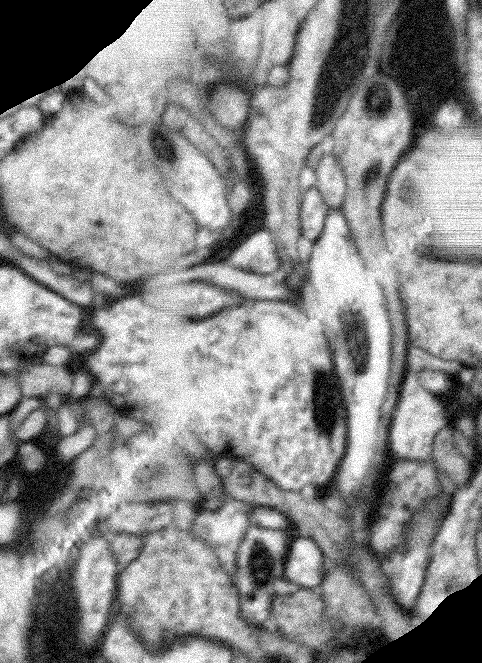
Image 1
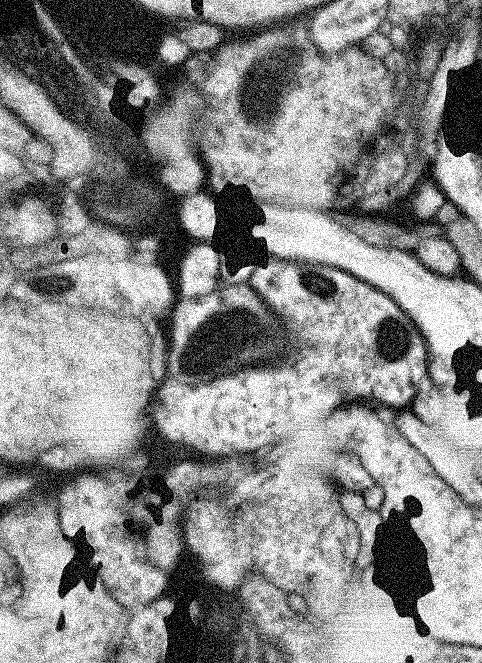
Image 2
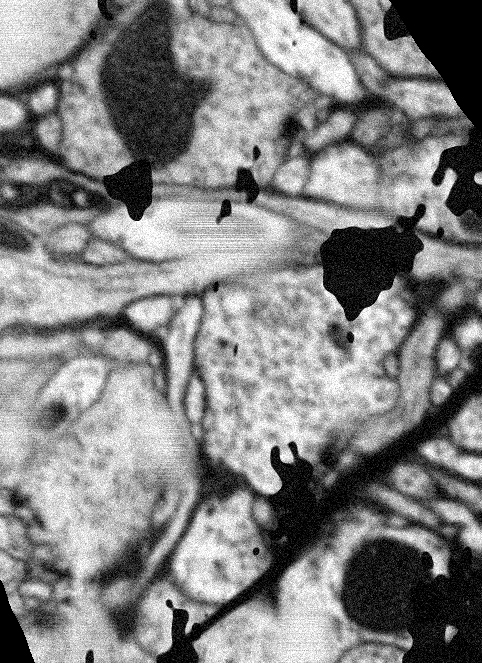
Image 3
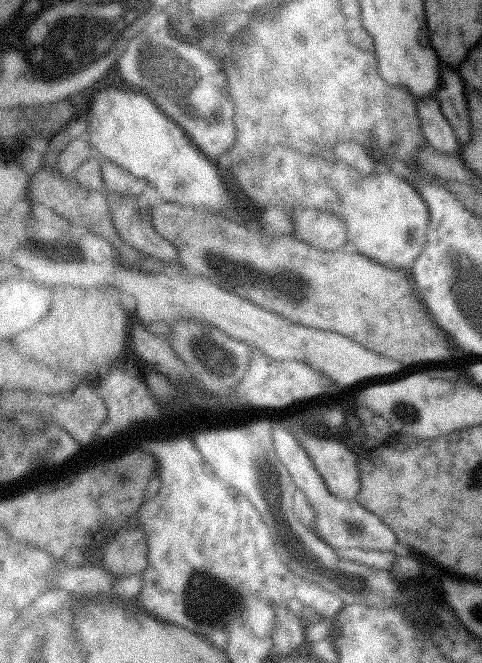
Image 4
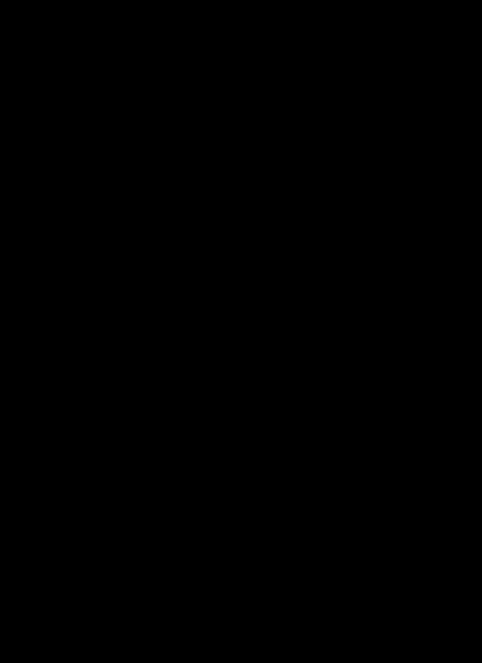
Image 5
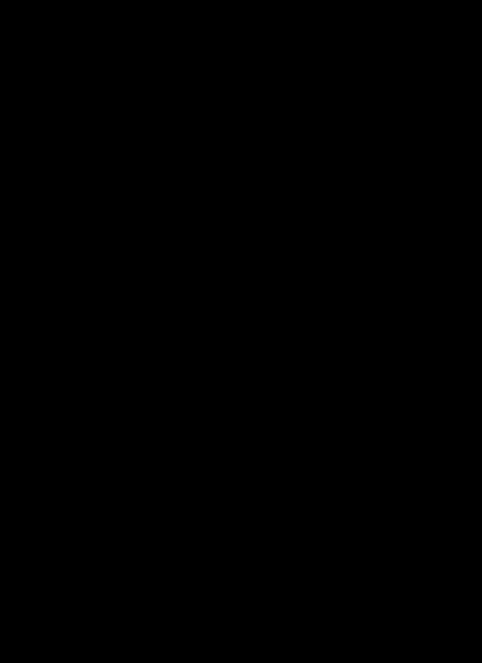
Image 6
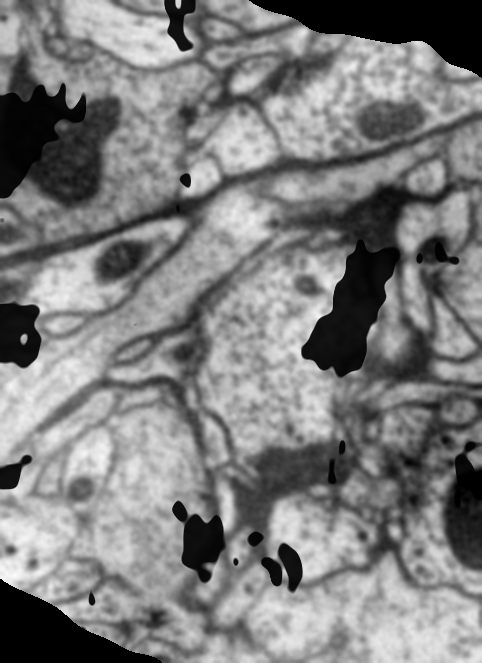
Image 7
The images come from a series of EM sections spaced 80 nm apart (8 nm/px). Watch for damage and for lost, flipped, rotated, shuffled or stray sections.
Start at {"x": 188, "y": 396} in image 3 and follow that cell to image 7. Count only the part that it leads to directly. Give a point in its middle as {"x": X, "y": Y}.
{"x": 218, "y": 452}

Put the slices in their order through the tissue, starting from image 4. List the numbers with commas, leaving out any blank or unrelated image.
4, 7, 3, 1, 2

